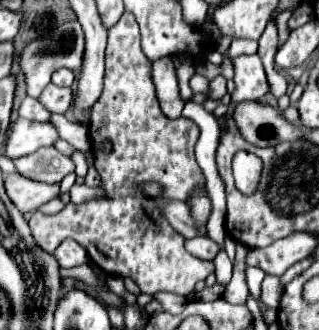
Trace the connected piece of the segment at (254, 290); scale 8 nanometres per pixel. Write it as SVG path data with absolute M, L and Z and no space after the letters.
M246 268L246 276L248 276L250 294L256 298L256 302L260 302L260 284L262 284L266 274L262 270L256 270L256 268Z

